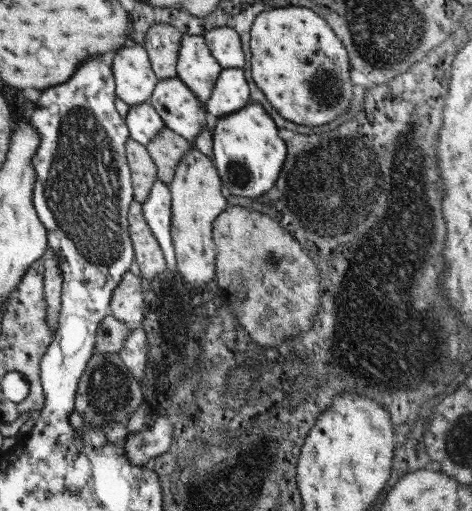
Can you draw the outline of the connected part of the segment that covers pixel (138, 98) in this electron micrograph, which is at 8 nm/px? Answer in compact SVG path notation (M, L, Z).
M136 44L123 46L109 58L115 78L116 94L129 106L149 102L158 79L147 50Z

